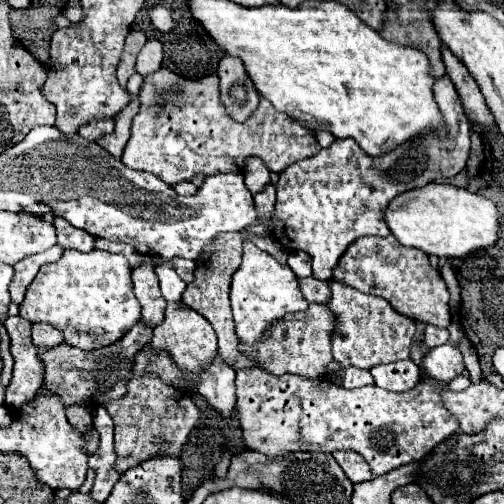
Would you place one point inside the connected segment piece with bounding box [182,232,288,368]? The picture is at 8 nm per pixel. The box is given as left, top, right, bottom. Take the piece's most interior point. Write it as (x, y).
(208, 293)

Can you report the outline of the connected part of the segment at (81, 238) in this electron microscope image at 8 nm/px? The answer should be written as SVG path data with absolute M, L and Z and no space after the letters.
M56 218L54 228L56 228L60 248L72 248L78 252L90 252L94 248L94 238L88 232L70 226L66 220Z

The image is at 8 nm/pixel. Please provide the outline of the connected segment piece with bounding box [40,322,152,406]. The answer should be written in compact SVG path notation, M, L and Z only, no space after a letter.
M138 322L134 328L130 328L124 334L124 338L120 338L112 346L106 346L106 348L100 348L94 352L84 352L84 350L70 348L64 344L50 352L44 352L44 354L40 354L40 360L46 368L46 372L44 372L46 388L56 392L66 406L80 404L80 402L94 406L96 404L94 394L98 394L98 390L104 392L106 386L112 388L116 384L116 380L124 378L132 368L132 360L134 360L136 352L142 350L150 340L152 340L152 328L144 322Z

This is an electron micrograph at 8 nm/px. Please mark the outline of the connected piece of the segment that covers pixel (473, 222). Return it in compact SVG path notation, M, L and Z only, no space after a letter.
M434 182L396 196L384 210L384 216L386 226L400 244L444 258L464 258L474 250L492 246L500 224L500 214L492 200L466 188Z

